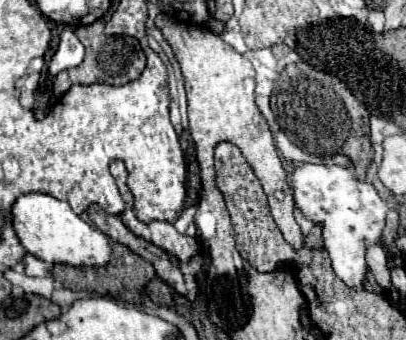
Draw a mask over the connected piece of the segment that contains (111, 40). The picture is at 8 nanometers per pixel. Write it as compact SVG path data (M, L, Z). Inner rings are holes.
M96 21L92 25L80 25L76 29L78 39L86 47L86 57L84 57L84 63L80 67L70 69L70 75L69 71L66 70L54 77L52 91L56 97L62 97L73 84L126 85L126 83L140 77L140 73L146 67L146 57L144 57L144 51L140 49L140 43L136 39L130 39L130 37L108 37L102 33L102 29L104 29L102 21Z

